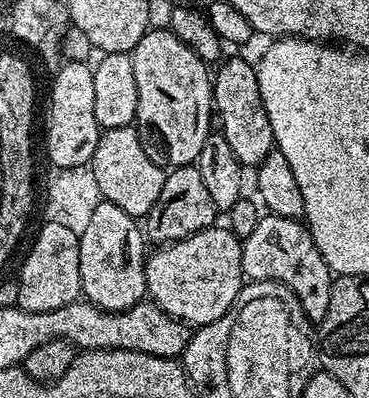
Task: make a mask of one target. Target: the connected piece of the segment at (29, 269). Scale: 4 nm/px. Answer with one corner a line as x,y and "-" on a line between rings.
49,221
43,225
36,239
31,239
29,252
21,264
16,306
26,312
54,312
54,308
66,308
66,304
77,301
82,294
78,272
79,234
65,225

